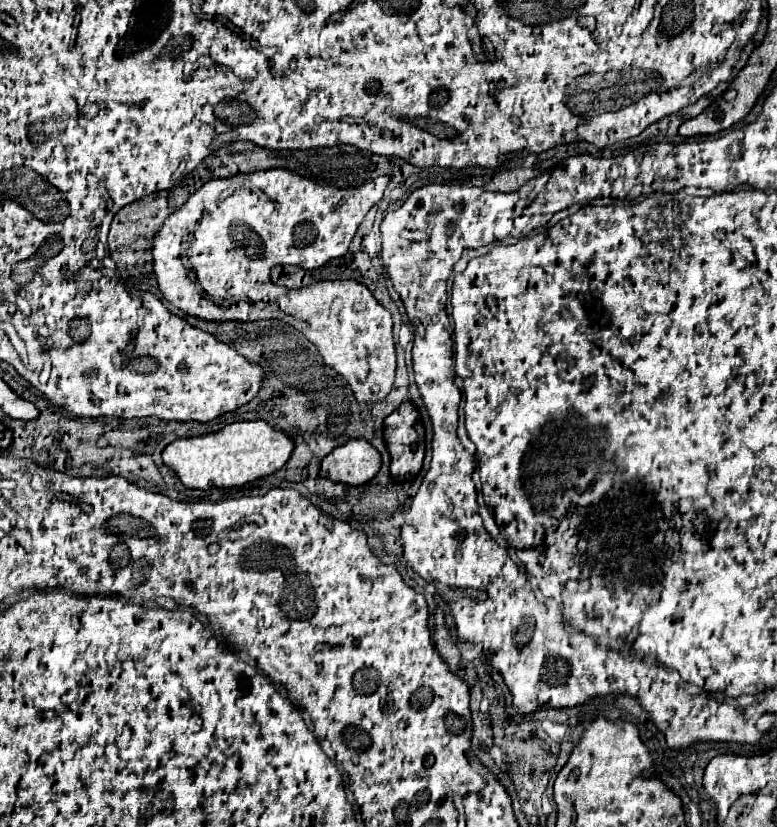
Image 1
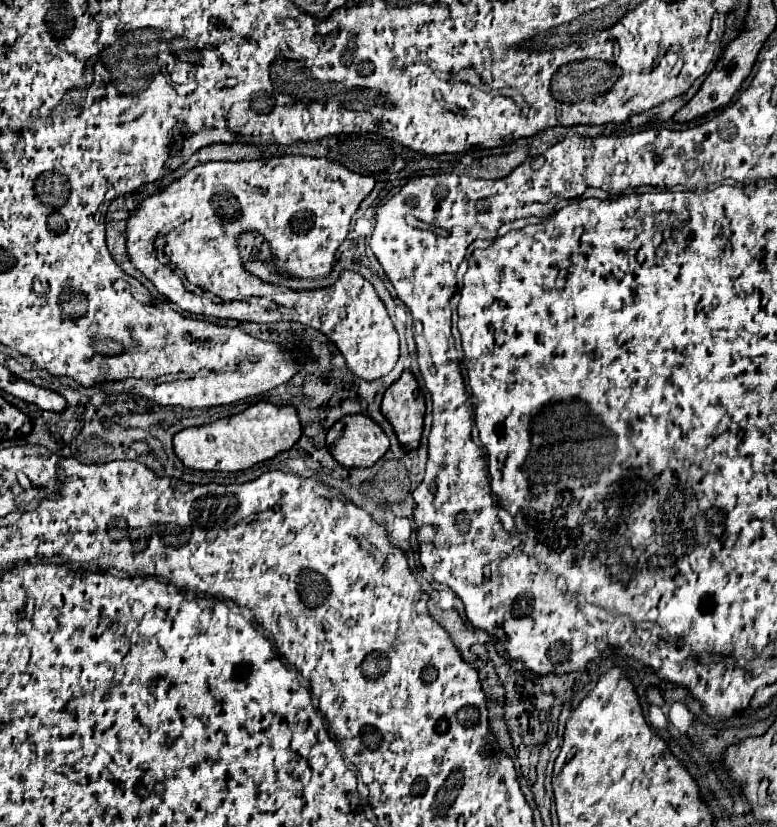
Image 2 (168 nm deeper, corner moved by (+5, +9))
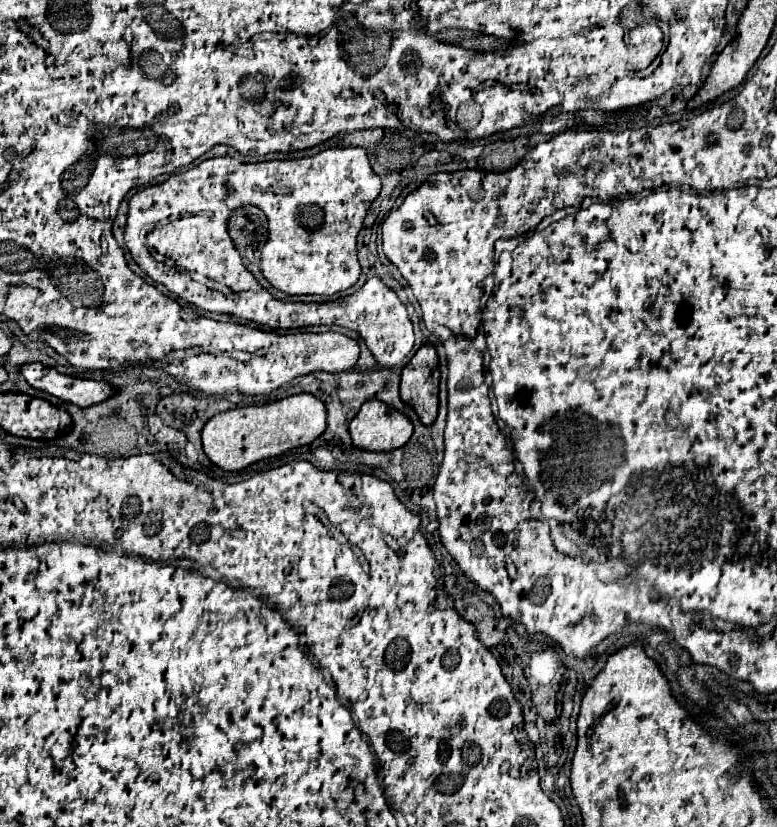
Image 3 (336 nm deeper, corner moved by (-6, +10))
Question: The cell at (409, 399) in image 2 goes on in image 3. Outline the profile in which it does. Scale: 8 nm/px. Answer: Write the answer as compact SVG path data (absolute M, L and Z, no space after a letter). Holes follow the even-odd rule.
M431 344L417 350L411 362L401 372L401 400L415 410L423 426L431 426L437 418L439 370L437 354Z

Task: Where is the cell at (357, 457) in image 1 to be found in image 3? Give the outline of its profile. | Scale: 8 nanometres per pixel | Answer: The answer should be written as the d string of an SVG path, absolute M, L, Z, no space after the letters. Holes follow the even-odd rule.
M379 400L361 406L349 424L353 446L369 452L391 452L407 444L413 426L399 410Z

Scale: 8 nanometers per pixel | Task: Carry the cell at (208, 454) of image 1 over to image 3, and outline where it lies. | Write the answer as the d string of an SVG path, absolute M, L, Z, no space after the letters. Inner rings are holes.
M297 394L265 406L245 406L213 416L201 432L203 452L221 470L243 470L259 460L311 444L327 428L327 412L313 394Z

